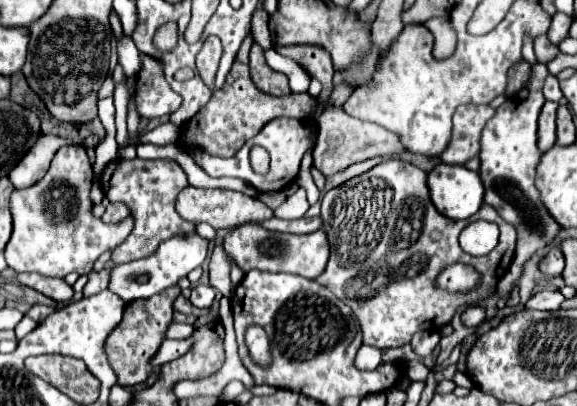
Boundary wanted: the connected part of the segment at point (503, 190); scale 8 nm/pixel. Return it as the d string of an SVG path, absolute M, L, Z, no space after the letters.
M542 62L532 64L530 78L528 78L526 86L520 92L516 92L512 98L508 98L500 108L496 108L494 120L484 126L484 132L480 136L480 154L478 156L480 156L480 178L484 184L484 202L490 204L518 232L514 262L512 262L508 274L498 282L498 292L502 294L498 308L506 306L510 290L516 284L516 280L520 278L526 260L536 250L550 244L550 240L554 240L554 236L560 230L556 220L548 214L548 210L540 202L540 194L534 186L536 166L542 156L542 152L536 148L536 130L538 130L540 108L546 102L542 96L542 84L548 74L550 72L548 72L546 64L542 64Z

